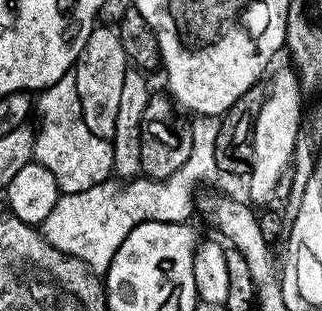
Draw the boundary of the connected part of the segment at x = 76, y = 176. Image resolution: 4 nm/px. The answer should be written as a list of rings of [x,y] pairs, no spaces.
[[[67,71],[53,86],[43,89],[35,105],[40,119],[33,159],[53,173],[55,186],[62,194],[84,192],[93,185],[106,182],[114,172],[112,142],[97,137],[85,124],[76,81],[75,71]]]

